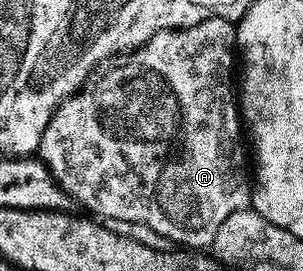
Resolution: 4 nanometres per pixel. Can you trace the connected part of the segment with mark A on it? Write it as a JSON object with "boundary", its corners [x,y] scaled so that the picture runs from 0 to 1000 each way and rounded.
{"boundary":[[[693,63],[607,107],[538,107],[492,140],[475,166],[429,185],[403,218],[366,232],[383,240],[356,236],[337,266],[304,280],[274,325],[195,384],[188,410],[162,439],[162,469],[149,469],[135,498],[122,576],[251,760],[277,756],[290,771],[277,771],[290,790],[327,808],[386,808],[442,830],[475,830],[518,852],[518,867],[551,875],[581,908],[627,911],[644,926],[693,908],[703,867],[716,867],[716,838],[729,838],[729,823],[743,823],[756,793],[825,760],[835,668],[822,649],[822,565],[809,546],[809,491],[795,472],[795,421],[769,284],[762,299],[762,266],[772,255],[779,266],[782,255],[776,111],[779,96],[736,63]]]}

